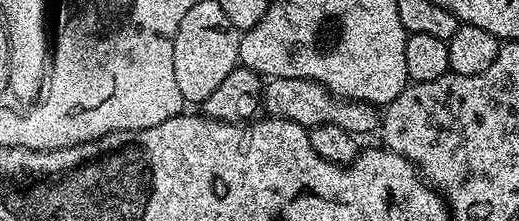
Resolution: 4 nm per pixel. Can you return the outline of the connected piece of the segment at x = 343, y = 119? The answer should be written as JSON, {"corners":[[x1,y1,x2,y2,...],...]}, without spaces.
{"corners":[[281,76,271,77,265,83,262,108,269,117,298,122,298,126,307,129,323,124,342,126,342,130,357,138,363,138,367,132,375,133,379,129,382,115,377,105,367,104,361,100,343,100,341,96,336,96,326,86,310,78,282,78]]}

